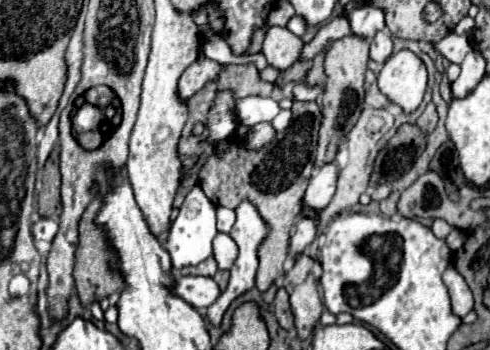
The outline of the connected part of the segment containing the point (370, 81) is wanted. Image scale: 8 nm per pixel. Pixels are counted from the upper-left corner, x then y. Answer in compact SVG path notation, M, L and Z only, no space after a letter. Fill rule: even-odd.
M371 70L365 72L365 102L373 108L383 108L387 106L387 98L379 92L377 88L377 78Z

